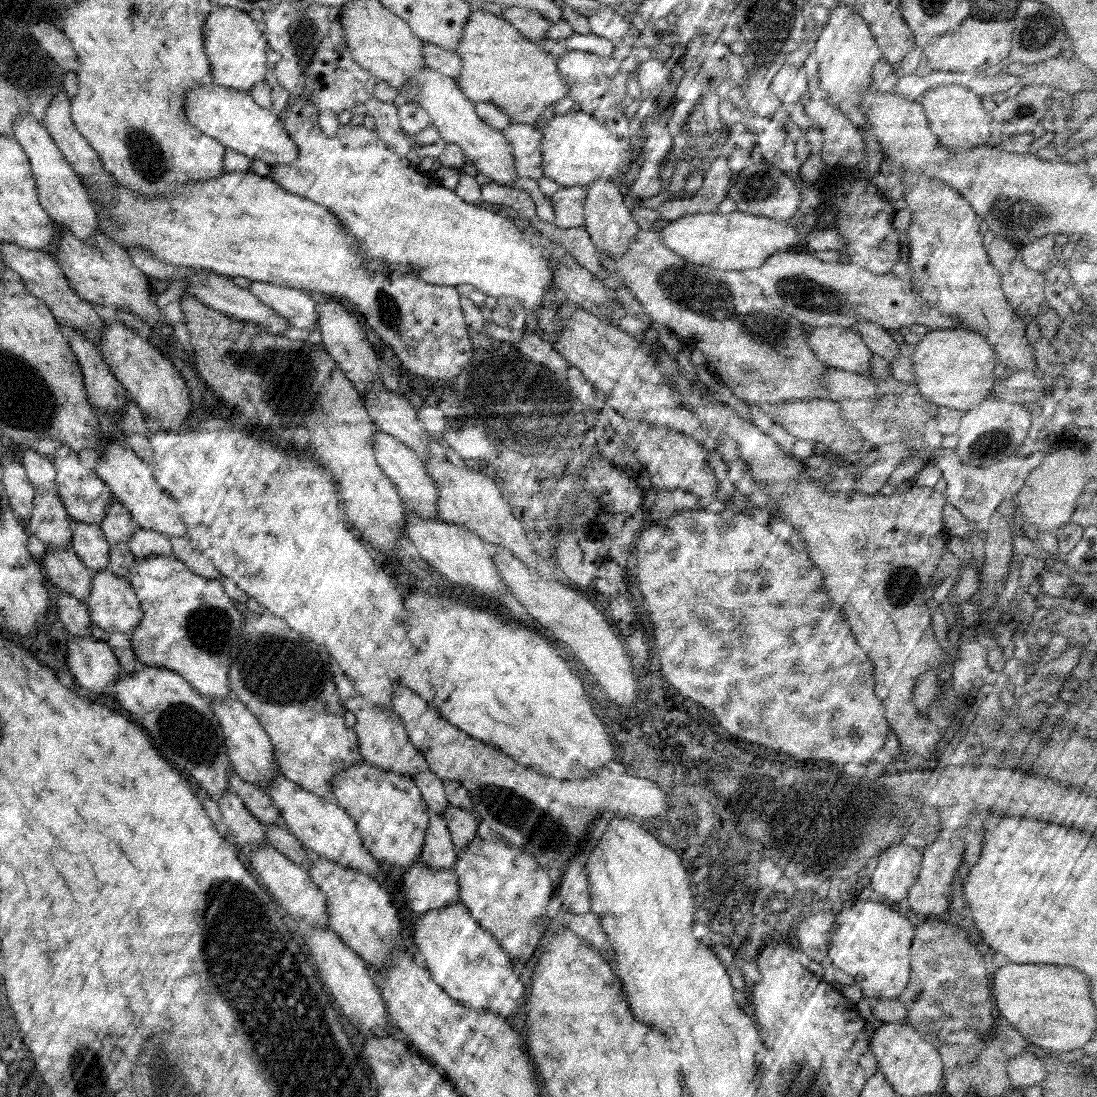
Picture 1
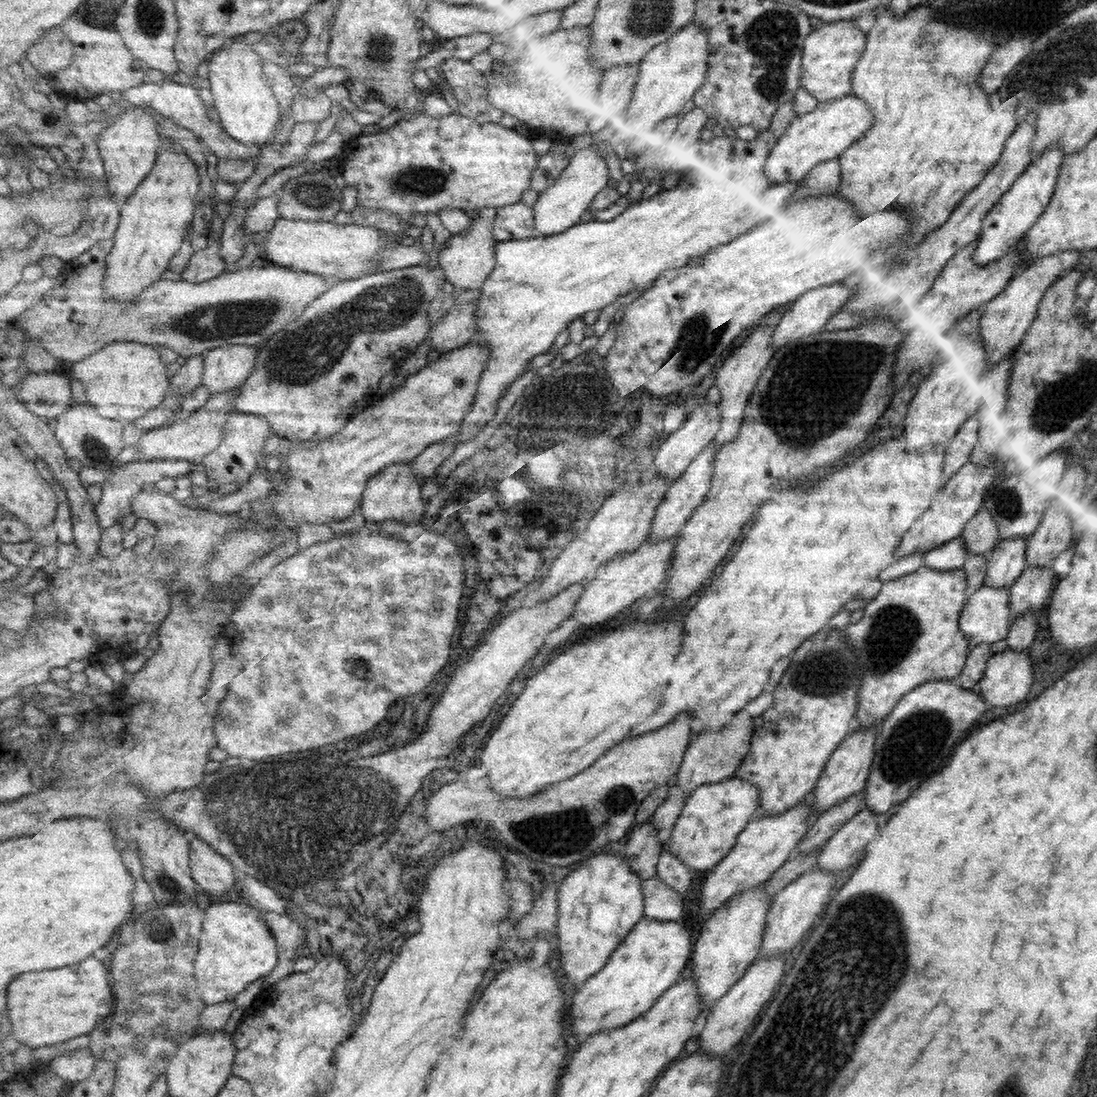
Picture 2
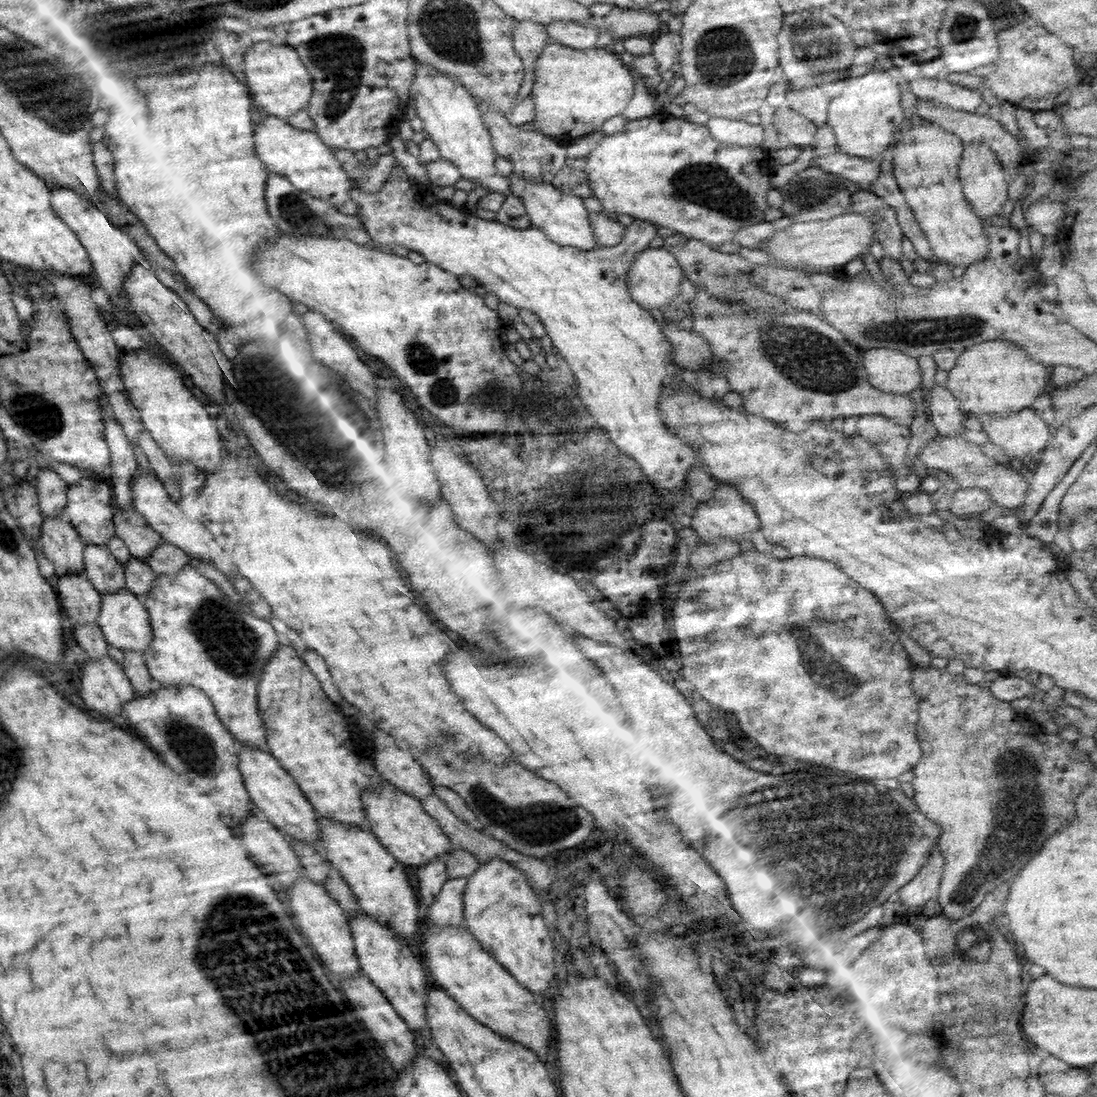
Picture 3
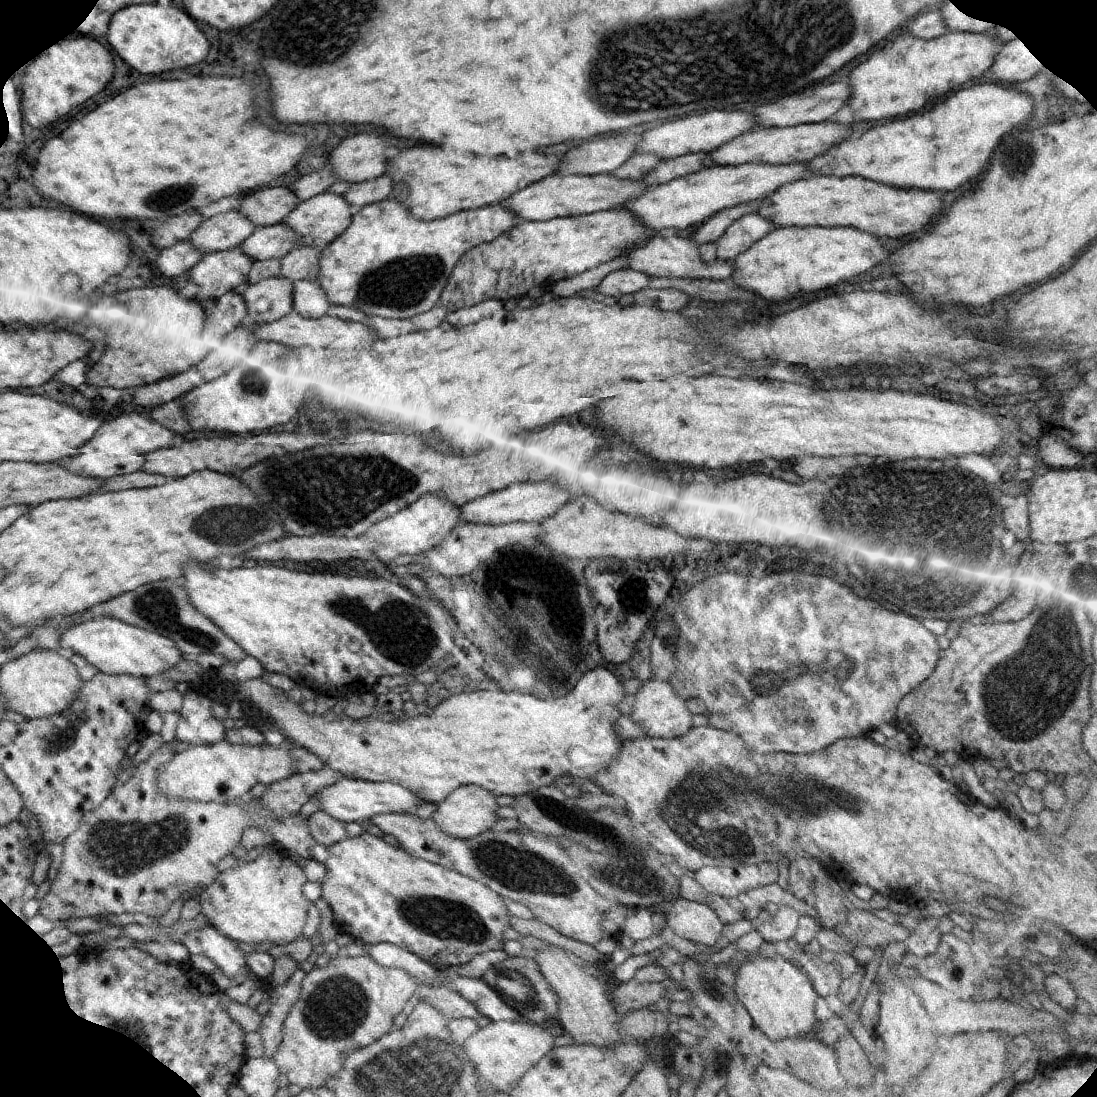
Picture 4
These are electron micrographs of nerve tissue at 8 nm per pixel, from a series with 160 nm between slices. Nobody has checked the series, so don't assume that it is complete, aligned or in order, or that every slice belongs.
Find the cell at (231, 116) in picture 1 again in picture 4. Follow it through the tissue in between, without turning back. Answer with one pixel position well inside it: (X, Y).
(115, 648)

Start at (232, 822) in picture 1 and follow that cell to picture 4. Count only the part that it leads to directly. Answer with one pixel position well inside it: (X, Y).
(604, 155)

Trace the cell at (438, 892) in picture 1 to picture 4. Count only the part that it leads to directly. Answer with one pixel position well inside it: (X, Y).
(738, 234)

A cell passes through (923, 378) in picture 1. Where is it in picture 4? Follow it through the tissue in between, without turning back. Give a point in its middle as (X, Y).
(778, 996)

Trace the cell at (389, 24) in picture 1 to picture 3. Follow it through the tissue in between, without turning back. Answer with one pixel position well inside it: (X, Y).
(448, 115)

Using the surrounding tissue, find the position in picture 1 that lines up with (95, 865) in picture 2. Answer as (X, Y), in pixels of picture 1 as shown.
(1016, 868)

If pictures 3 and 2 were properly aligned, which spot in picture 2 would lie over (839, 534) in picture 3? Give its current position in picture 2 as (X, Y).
(265, 530)

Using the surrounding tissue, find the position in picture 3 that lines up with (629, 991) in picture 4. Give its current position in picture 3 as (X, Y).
(899, 267)

